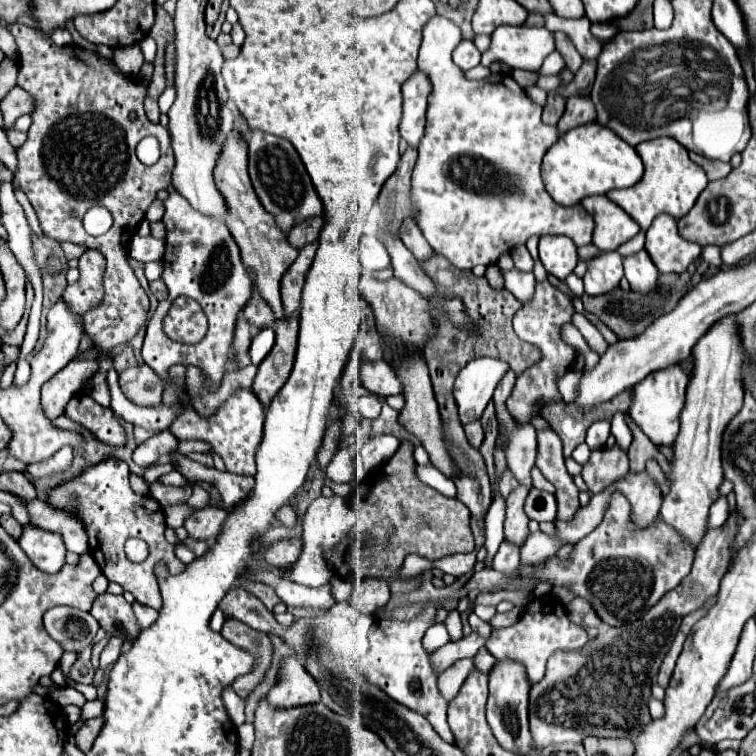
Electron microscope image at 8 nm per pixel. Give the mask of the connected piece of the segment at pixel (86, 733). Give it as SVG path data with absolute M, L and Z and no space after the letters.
M101 717L85 721L85 723L81 725L81 729L75 733L75 745L77 745L83 753L87 753L87 751L93 747L93 741L95 741L97 733L101 731L101 727L103 727L103 719L101 719Z

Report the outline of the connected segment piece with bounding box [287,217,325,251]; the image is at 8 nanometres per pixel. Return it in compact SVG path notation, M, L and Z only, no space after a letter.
M313 217L297 227L293 227L293 231L289 231L289 245L295 247L297 251L303 249L307 243L313 243L317 237L319 237L319 231L321 231L321 225L323 225L323 217Z

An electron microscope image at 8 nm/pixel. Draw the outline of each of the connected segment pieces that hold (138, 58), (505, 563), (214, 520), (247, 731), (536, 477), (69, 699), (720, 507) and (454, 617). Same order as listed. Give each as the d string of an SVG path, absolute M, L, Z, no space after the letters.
M139 45L119 47L115 49L115 65L129 77L137 77L141 65L143 65L143 53Z
M501 543L495 559L493 559L493 569L501 573L515 573L519 569L519 547L513 547L511 543Z
M207 507L201 511L195 511L187 517L185 529L189 531L191 539L201 539L201 541L213 541L219 537L223 523L227 519L227 513L219 507Z
M243 723L239 727L239 745L247 751L253 749L253 725L251 723Z
M537 467L533 469L533 487L543 489L543 491L549 491L549 493L555 493L555 487L541 475L541 471Z
M59 687L55 693L51 693L51 699L57 701L61 707L71 705L71 703L77 707L83 707L83 703L85 703L85 697L73 687Z
M719 497L711 509L709 509L709 517L707 517L707 527L709 529L717 529L725 523L727 519L727 499L725 497Z
M457 609L449 611L449 617L447 617L445 625L447 625L447 631L449 631L451 639L457 641L457 639L463 637L463 633L461 633L461 617L459 617L459 611Z

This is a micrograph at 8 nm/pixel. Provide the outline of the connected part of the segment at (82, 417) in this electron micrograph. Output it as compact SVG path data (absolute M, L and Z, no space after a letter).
M77 393L65 407L65 415L75 423L83 425L89 433L95 435L105 445L123 447L127 443L125 429L111 409L95 403L87 393Z

